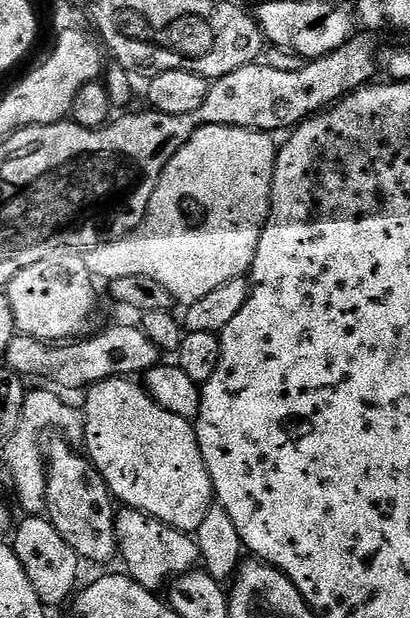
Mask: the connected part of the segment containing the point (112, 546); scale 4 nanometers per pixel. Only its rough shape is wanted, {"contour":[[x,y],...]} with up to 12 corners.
{"contour":[[44,446],[46,516],[85,563],[117,557],[111,490],[87,457]]}

